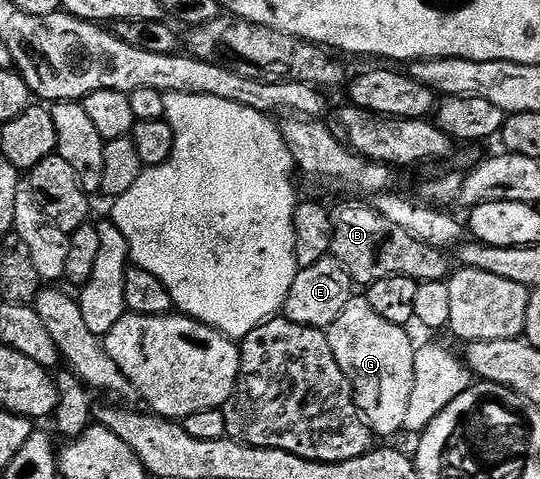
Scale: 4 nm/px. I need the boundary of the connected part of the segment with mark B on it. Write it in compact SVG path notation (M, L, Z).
M367 203L348 204L332 212L334 238L331 259L336 260L348 271L353 285L367 286L382 278L405 276L419 283L447 281L450 276L448 260L441 249L412 236L401 226L394 226L388 215L376 213Z

